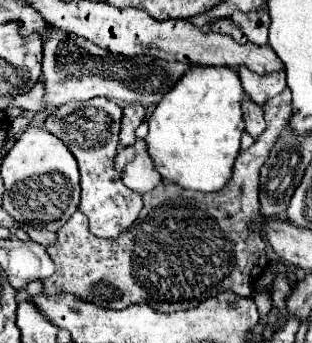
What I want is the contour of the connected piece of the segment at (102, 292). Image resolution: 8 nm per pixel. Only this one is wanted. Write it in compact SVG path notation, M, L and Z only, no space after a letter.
M285 89L281 95L273 97L263 107L267 129L261 137L247 149L241 151L235 159L233 173L229 183L217 193L197 193L191 189L183 189L175 183L161 183L153 191L143 195L141 215L133 221L133 225L123 231L117 239L103 239L89 231L89 221L81 211L75 211L71 219L65 223L61 231L57 231L57 239L47 247L51 259L57 265L57 271L43 281L45 293L75 293L79 297L89 299L91 303L99 303L109 309L125 309L129 305L149 305L159 313L187 311L207 301L213 295L223 291L233 291L239 297L251 295L251 283L265 271L269 265L265 257L265 241L259 239L249 227L251 223L261 223L259 211L259 169L269 157L273 143L277 141L283 127L289 125L291 115L291 93Z

